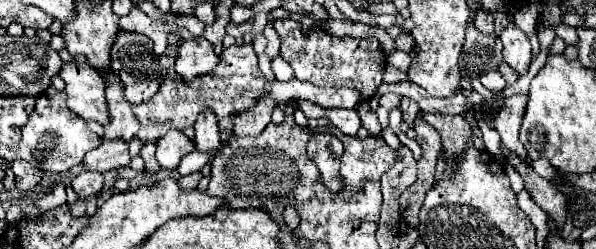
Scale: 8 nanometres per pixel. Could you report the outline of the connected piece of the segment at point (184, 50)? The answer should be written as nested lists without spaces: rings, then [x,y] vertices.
[[[203,38],[185,40],[177,48],[177,60],[175,60],[175,74],[181,76],[181,80],[189,82],[197,76],[203,76],[207,72],[213,72],[219,64],[219,58],[213,52],[213,46]]]

